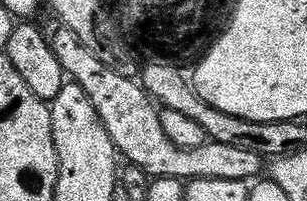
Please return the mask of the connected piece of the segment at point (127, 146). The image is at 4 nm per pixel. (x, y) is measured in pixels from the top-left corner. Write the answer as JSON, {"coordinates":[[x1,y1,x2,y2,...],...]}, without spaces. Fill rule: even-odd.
{"coordinates":[[62,27,56,30,49,40,53,52,59,58,61,68,81,86,87,97,91,97,91,105,95,105,95,113,99,113,103,129,111,133,111,141,117,147,118,156,126,164,143,169,153,179,188,181,199,177,211,177,222,181,249,183,262,174,261,155,250,153,248,149,219,145,212,141,200,145,199,148,180,148,179,145,175,145,163,131,160,110,151,102,149,94,137,79,121,77,112,72,107,65,103,65,91,54,70,30]]}

